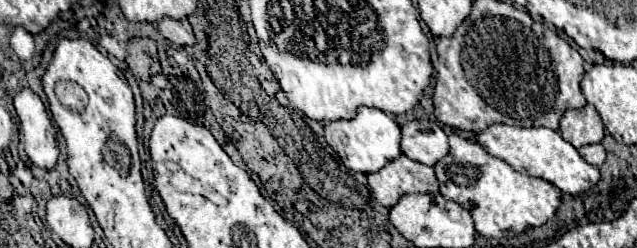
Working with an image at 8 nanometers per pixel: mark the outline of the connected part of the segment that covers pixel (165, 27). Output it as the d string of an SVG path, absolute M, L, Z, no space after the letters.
M166 17L166 19L162 19L162 21L156 25L156 29L158 29L166 39L170 39L170 41L176 43L176 45L194 45L194 43L196 43L196 37L194 37L192 27L190 27L190 23L188 23L186 17L184 17L184 19L178 19L178 21Z

